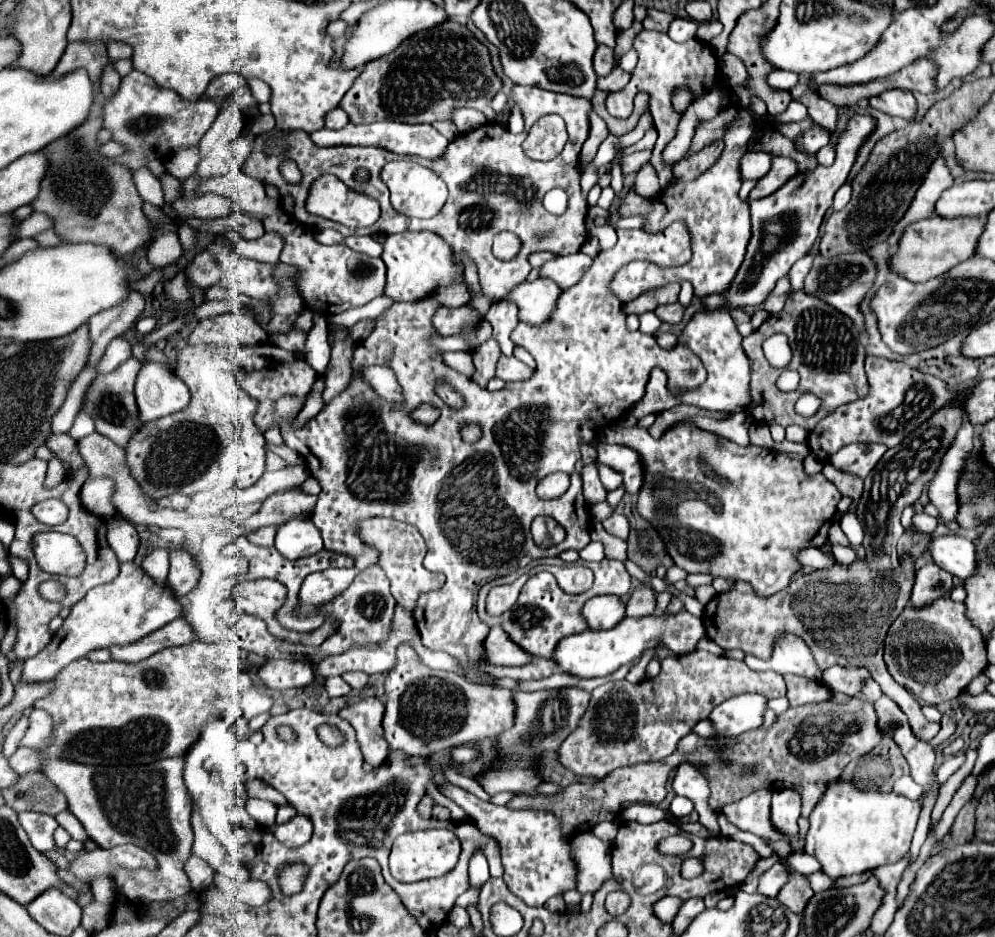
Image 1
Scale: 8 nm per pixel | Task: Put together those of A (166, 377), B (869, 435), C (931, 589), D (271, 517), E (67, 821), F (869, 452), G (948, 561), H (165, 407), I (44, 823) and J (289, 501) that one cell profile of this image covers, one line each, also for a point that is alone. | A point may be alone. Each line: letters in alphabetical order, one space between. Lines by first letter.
A H
B
C
D J
E
F
G
I

